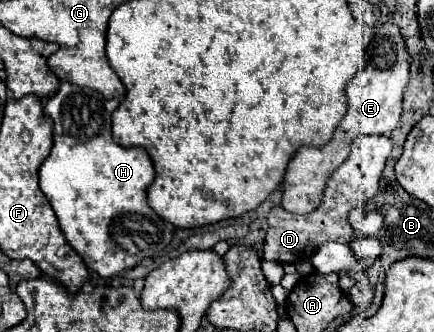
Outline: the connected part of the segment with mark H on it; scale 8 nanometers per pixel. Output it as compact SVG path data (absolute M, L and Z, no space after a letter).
M66 81L60 83L58 91L44 105L44 113L54 121L54 147L40 167L40 189L58 217L66 241L100 277L114 277L124 269L136 267L142 259L160 253L172 239L172 227L146 201L146 191L156 177L148 153L140 147L126 149L112 141L110 117L116 107L116 99L108 101L90 87L78 87Z

